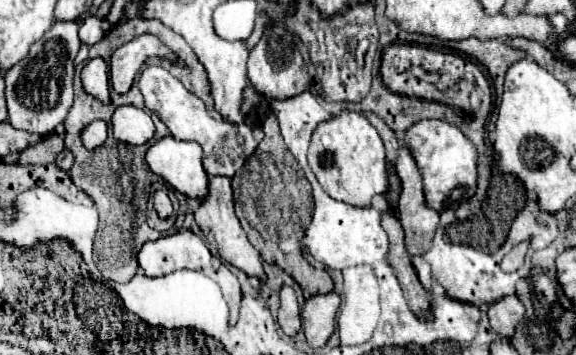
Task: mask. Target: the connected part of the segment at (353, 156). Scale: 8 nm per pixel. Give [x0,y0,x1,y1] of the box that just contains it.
[309,112,389,208]

